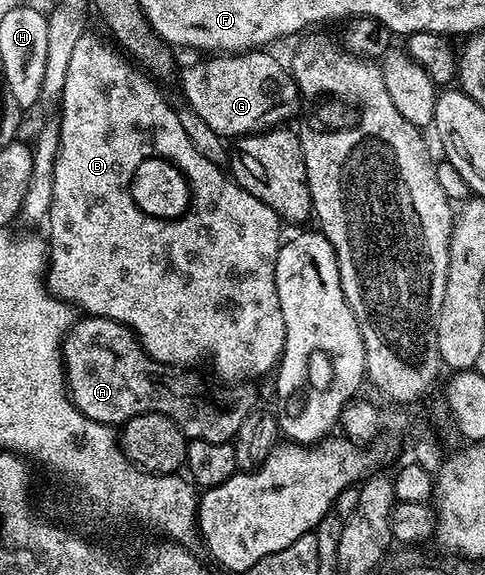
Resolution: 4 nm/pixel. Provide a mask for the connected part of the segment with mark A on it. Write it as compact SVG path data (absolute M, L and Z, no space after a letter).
M79 316L62 341L62 363L66 366L66 388L70 402L84 415L88 415L88 419L96 419L111 427L121 426L136 415L159 413L172 418L188 439L208 443L230 443L233 442L236 431L240 431L240 423L244 423L244 419L255 408L256 389L253 384L238 383L233 387L222 387L226 389L218 389L213 393L209 383L201 381L194 374L197 372L183 371L181 368L153 361L142 350L134 332L128 326L112 319Z

